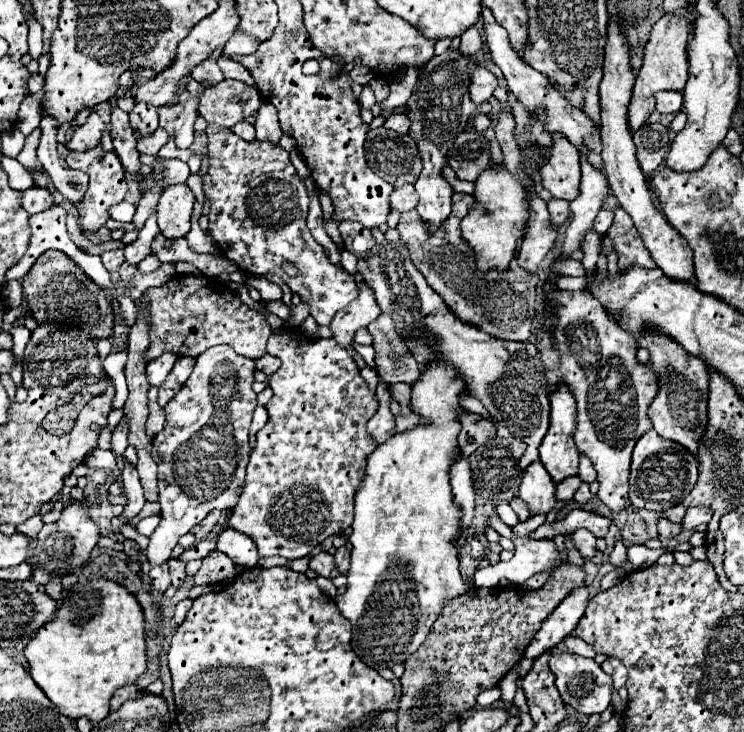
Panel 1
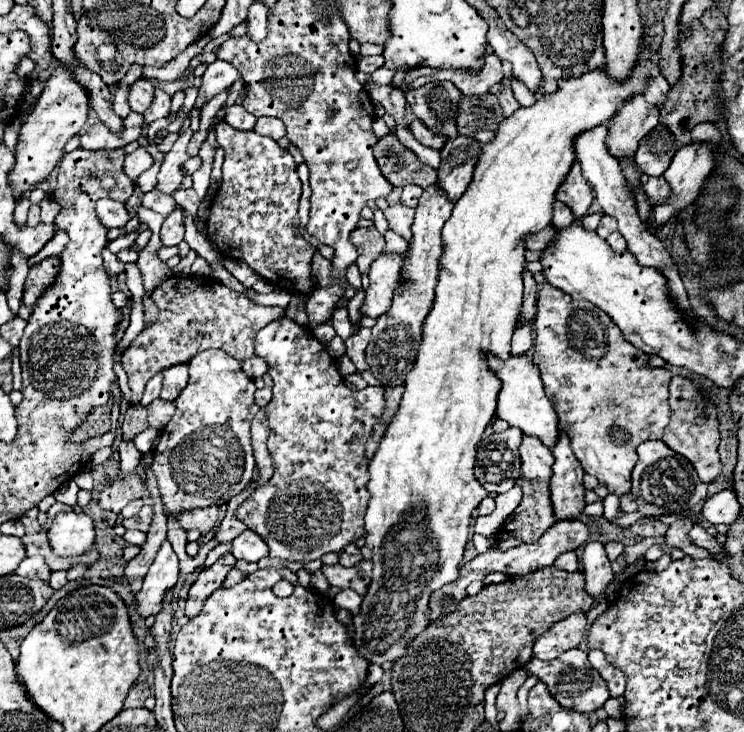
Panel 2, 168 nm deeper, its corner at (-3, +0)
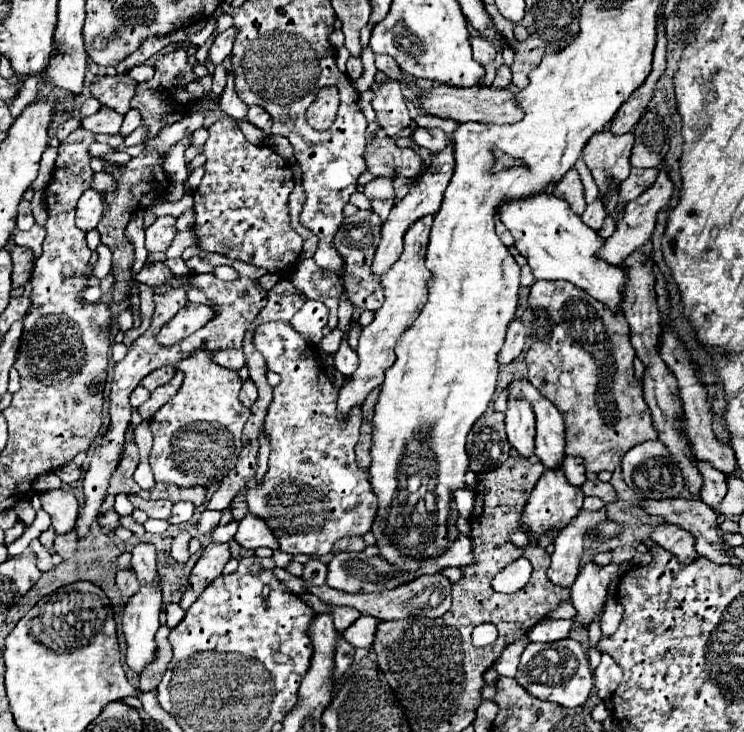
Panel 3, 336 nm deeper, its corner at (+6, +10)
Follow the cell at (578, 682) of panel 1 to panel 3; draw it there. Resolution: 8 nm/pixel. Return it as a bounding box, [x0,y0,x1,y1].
[514,638,594,708]

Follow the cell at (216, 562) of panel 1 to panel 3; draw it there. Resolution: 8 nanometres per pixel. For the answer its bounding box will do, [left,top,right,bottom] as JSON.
[180,542,230,610]

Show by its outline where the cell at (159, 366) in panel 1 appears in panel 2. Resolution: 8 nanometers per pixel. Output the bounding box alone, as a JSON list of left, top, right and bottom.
[141,372,163,406]

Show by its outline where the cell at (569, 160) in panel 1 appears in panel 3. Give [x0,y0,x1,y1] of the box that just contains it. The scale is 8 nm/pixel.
[554,168,586,216]

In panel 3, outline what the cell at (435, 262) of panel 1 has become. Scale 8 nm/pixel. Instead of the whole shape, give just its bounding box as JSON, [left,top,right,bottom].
[364,176,394,200]

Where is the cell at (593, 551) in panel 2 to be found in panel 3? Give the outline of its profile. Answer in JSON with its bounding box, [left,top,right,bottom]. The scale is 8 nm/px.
[570,562,620,628]

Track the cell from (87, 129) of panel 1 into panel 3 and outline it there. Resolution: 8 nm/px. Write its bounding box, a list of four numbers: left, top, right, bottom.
[84,106,122,134]

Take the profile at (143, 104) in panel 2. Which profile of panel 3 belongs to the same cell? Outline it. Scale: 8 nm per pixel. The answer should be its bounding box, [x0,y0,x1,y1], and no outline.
[90,74,136,114]

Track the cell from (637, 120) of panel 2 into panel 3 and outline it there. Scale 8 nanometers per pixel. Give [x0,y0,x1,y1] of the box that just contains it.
[582,128,634,198]

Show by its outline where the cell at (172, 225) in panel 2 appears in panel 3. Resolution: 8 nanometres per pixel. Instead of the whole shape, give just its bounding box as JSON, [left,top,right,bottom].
[146,216,176,252]

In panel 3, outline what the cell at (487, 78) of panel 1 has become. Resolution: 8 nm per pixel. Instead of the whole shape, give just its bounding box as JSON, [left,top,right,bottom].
[470,36,496,66]

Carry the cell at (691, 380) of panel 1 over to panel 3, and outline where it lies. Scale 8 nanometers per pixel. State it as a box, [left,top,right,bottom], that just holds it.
[698,462,728,516]

